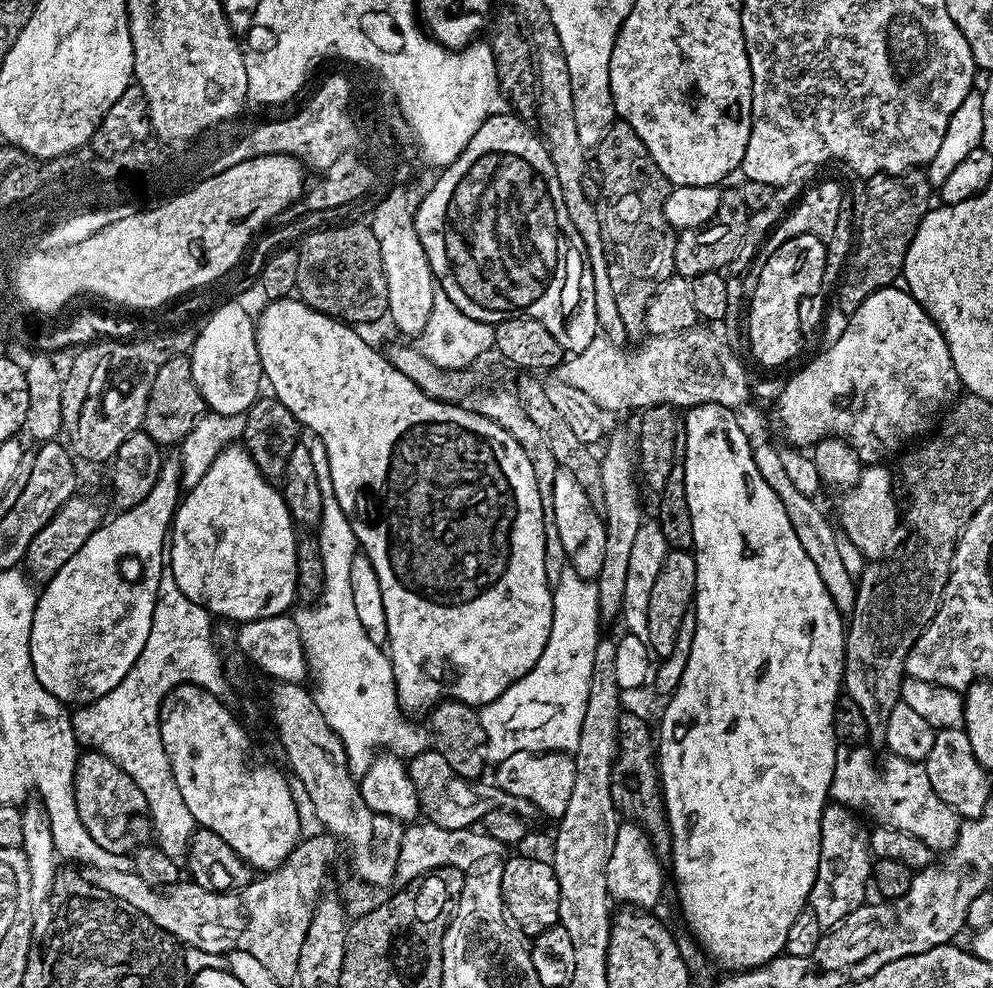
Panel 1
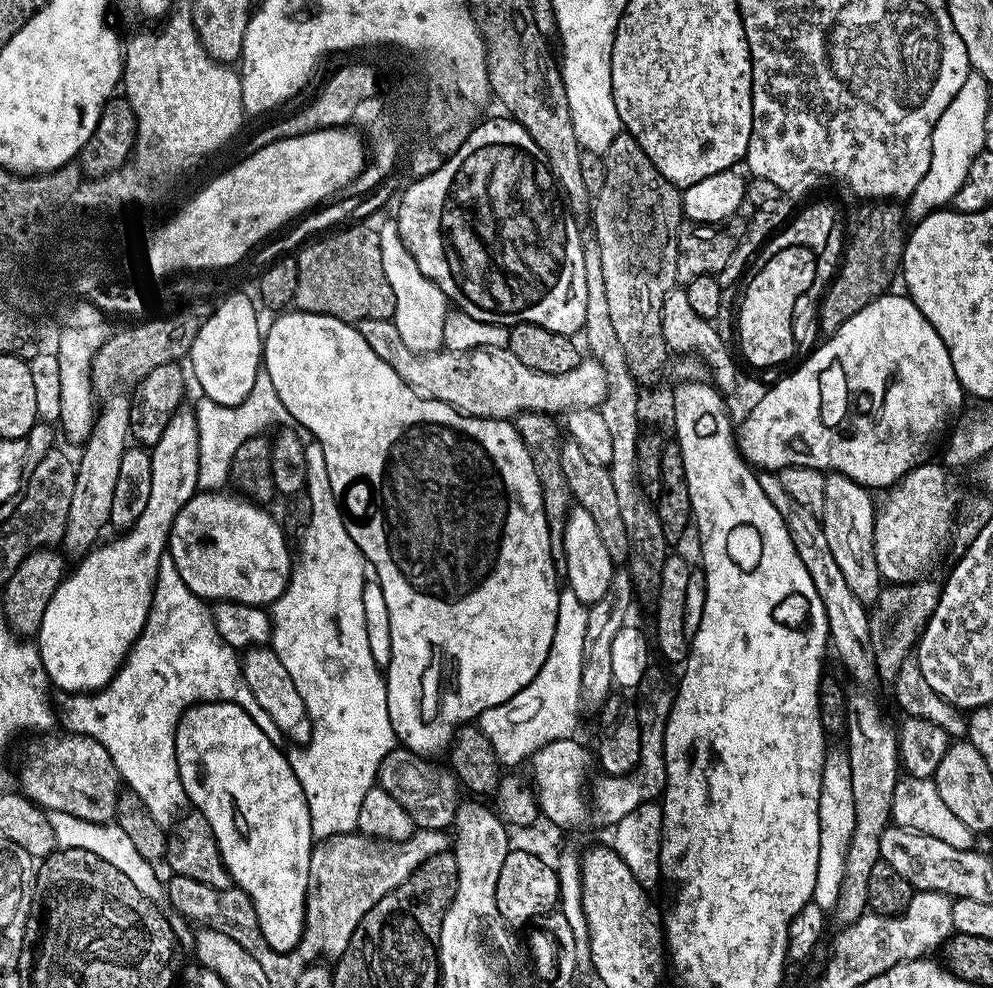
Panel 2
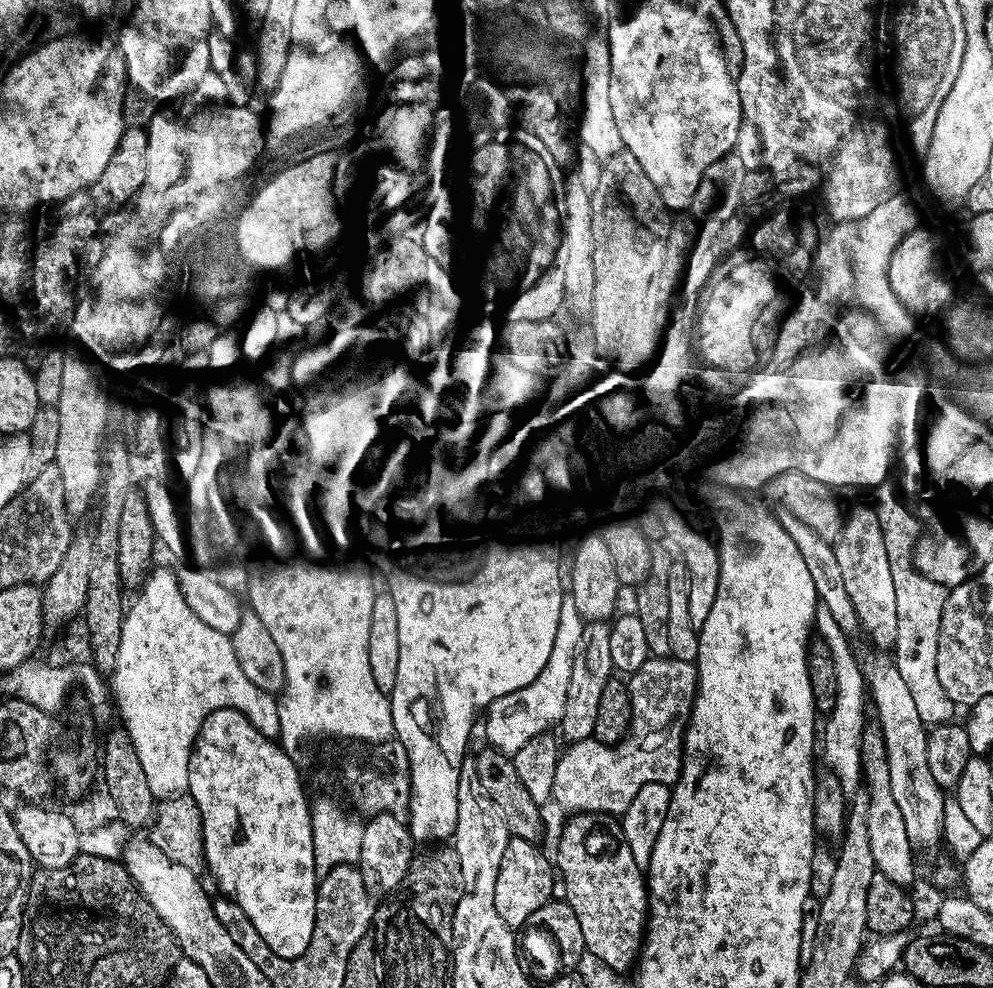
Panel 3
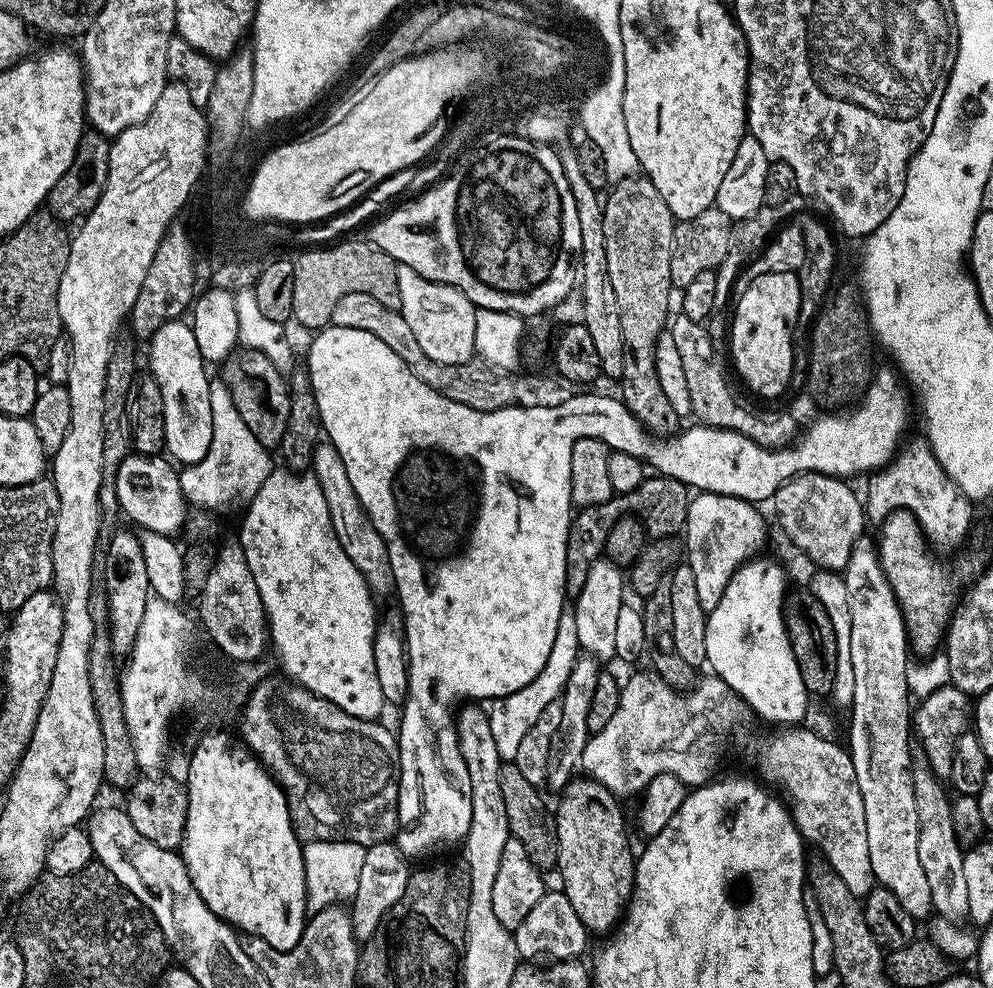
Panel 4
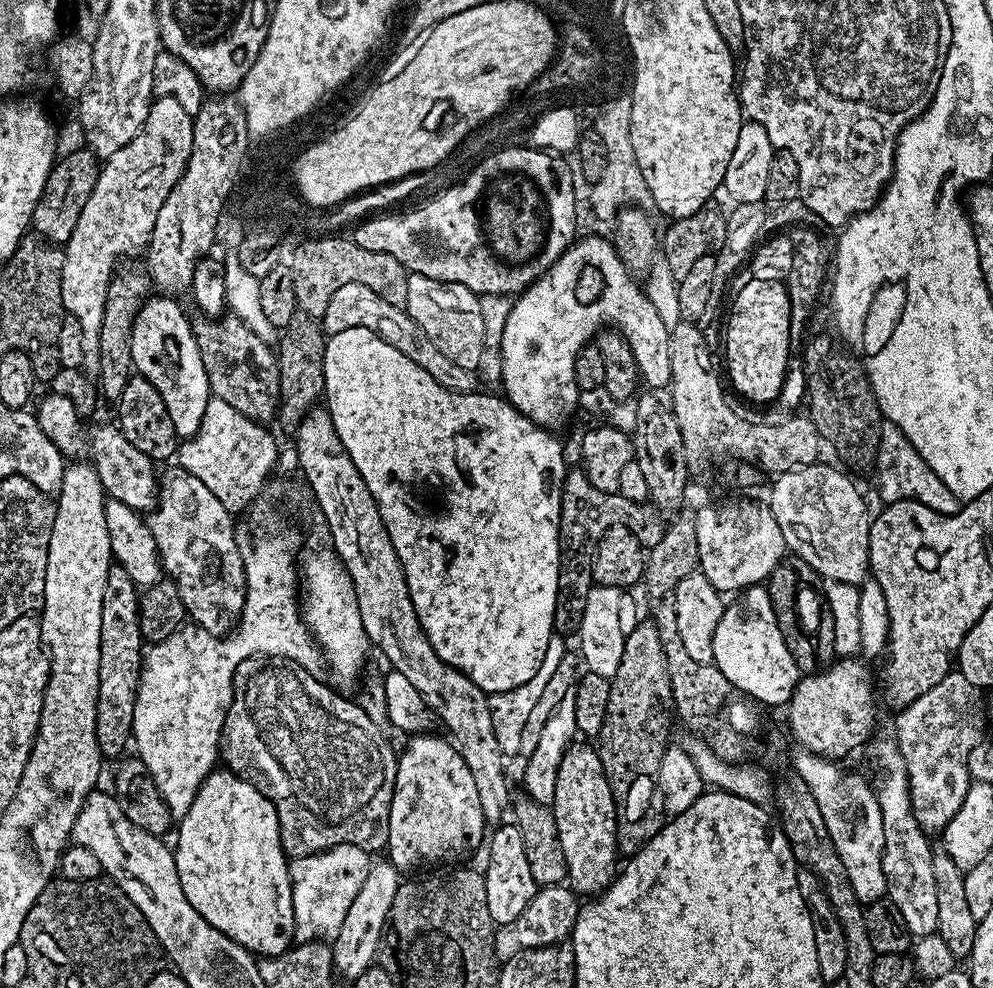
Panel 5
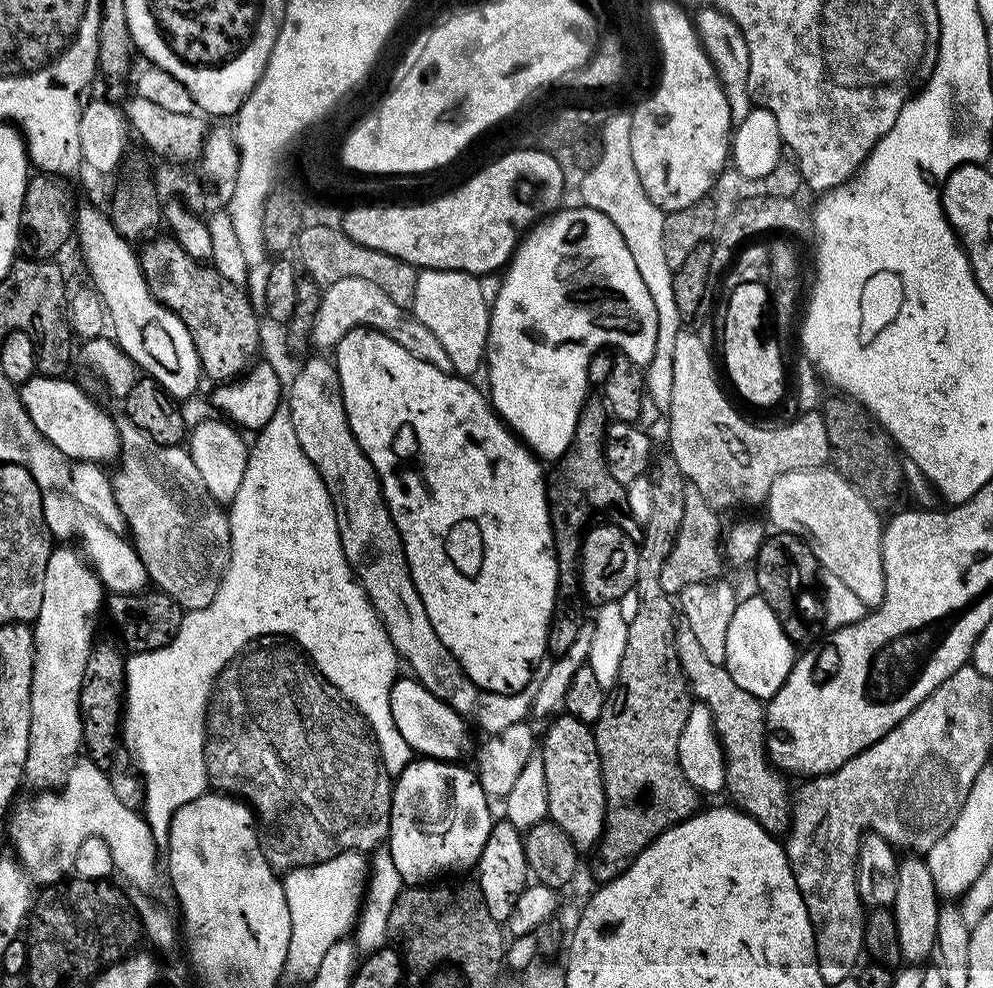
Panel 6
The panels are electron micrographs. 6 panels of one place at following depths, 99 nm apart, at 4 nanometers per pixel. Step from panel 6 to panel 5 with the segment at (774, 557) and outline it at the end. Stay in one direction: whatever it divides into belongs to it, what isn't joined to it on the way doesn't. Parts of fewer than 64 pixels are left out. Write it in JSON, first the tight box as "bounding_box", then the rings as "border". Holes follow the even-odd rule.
{"bounding_box":[766,554,837,676],"border":[[[788,554],[774,566],[773,572],[766,581],[770,594],[770,606],[774,606],[774,618],[778,622],[778,630],[782,630],[782,642],[786,642],[786,650],[790,650],[790,654],[794,658],[797,673],[804,676],[813,676],[815,672],[823,672],[837,659],[834,630],[831,623],[824,622],[824,625],[811,636],[800,625],[800,616],[796,613],[796,595],[799,594],[800,587],[807,582],[808,576],[812,575],[812,567],[801,556]]]}

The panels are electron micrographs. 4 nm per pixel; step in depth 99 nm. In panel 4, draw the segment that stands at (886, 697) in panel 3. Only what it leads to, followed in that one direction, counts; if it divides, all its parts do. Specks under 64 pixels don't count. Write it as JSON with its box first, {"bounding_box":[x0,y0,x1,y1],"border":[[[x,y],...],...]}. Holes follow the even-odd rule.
{"bounding_box":[912,750,970,921],"border":[[[920,750],[913,751],[912,754],[912,781],[920,823],[918,858],[926,874],[926,882],[930,885],[930,898],[935,915],[947,920],[963,921],[970,910],[970,889],[966,887],[966,873],[962,871],[965,849],[960,848],[962,840],[956,835],[952,817],[953,801],[948,800],[939,778],[928,769]]]}

